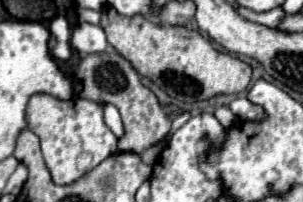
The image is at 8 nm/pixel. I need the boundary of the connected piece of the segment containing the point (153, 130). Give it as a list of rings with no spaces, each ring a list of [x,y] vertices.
[[[116,51],[86,55],[74,75],[74,91],[76,95],[92,99],[96,103],[112,103],[118,107],[124,123],[124,135],[118,139],[118,151],[142,153],[146,147],[158,143],[170,131],[172,121],[164,113],[164,107],[158,97],[140,83],[138,73]]]

